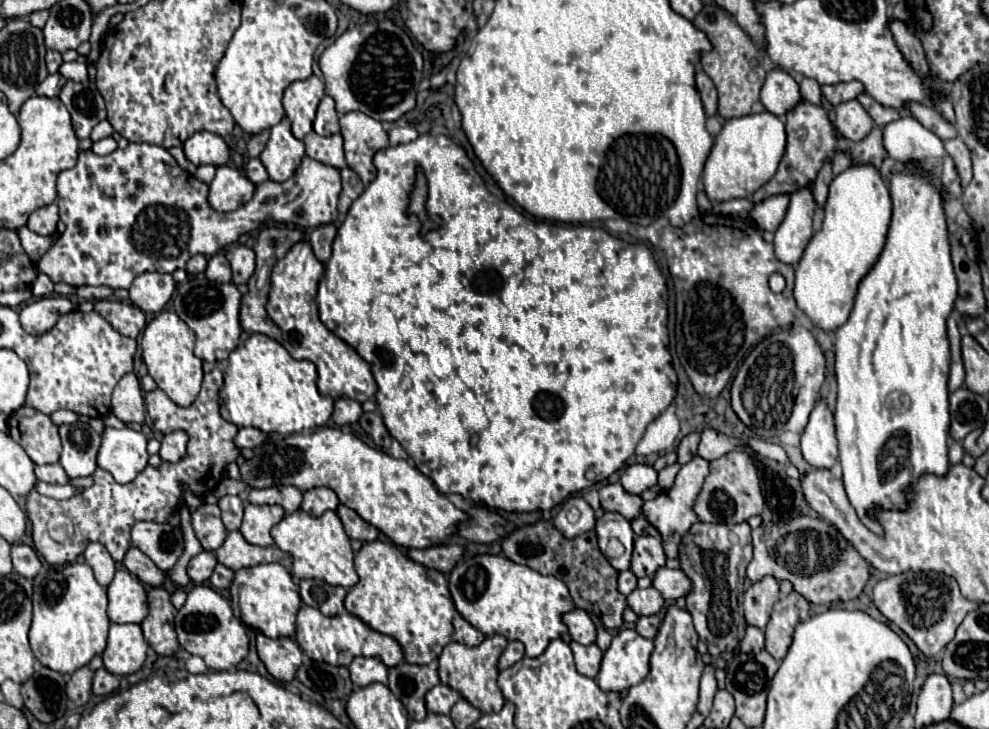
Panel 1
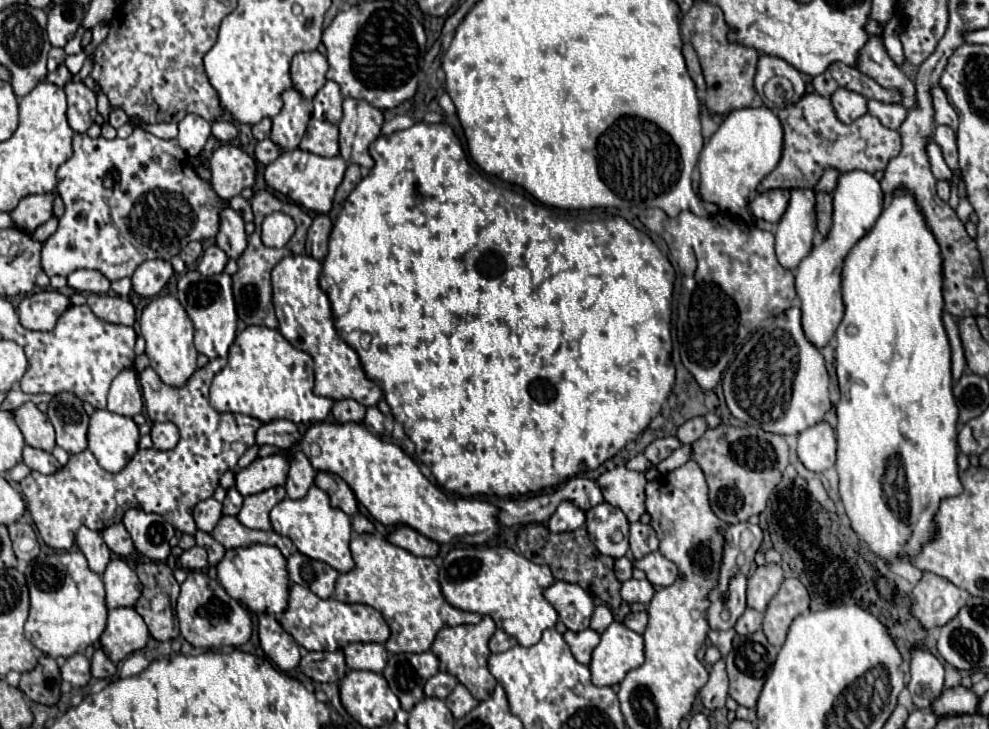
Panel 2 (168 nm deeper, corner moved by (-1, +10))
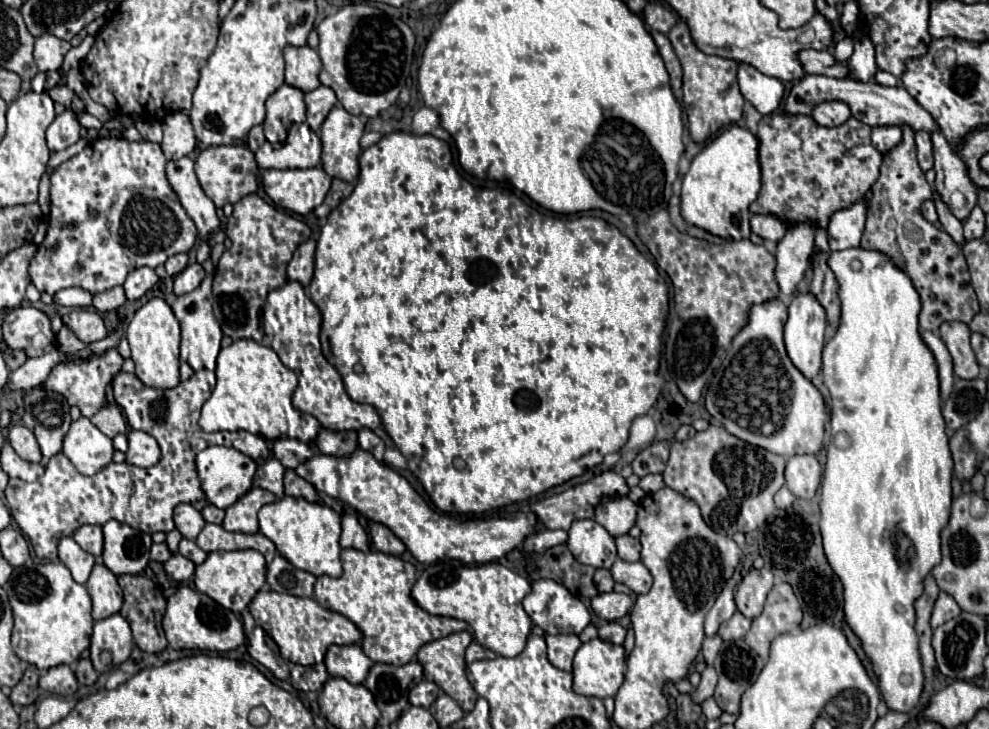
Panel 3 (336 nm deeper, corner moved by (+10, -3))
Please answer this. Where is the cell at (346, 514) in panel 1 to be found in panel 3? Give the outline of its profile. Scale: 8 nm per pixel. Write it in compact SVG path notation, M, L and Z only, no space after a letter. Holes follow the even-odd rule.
M285 470L283 486L285 486L285 494L287 496L303 496L309 502L319 502L317 490L307 480L303 480L301 476L297 476L295 470Z

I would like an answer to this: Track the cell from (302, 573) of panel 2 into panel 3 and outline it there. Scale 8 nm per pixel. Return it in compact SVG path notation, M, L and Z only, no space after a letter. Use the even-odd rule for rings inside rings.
M277 554L273 562L267 564L267 586L277 592L289 592L293 596L313 596L315 576L303 570L297 570L289 564L287 558Z

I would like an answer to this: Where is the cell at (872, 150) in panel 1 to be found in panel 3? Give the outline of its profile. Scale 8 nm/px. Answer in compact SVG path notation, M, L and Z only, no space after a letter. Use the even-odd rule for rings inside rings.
M781 110L767 114L759 122L759 166L761 166L761 192L751 204L753 214L771 214L781 218L785 226L793 222L813 222L817 228L827 228L829 218L853 202L863 200L865 192L879 178L879 166L883 154L871 144L871 128L857 118L849 118L835 128L819 126L811 116L787 116Z

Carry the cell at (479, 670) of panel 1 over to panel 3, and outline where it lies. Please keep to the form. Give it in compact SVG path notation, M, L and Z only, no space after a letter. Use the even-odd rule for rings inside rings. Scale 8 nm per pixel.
M453 632L445 638L439 638L439 640L433 640L433 642L427 642L419 652L417 652L417 658L423 666L423 676L425 680L433 680L437 682L437 686L447 694L451 696L455 702L459 702L459 706L469 712L473 710L475 706L475 700L477 700L477 694L471 686L471 682L467 680L467 674L465 674L465 648L471 644L473 636L469 632Z

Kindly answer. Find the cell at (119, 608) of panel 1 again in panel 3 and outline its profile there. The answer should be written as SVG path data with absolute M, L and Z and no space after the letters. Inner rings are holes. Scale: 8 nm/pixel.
M103 564L93 566L93 574L87 580L87 590L89 590L89 596L93 598L95 620L109 618L121 610L121 604L123 604L121 586L117 584L115 574L107 566Z

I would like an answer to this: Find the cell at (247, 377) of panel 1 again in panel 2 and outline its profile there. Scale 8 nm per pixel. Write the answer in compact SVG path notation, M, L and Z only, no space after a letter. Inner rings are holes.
M252 325L236 335L226 367L216 373L210 387L210 405L218 413L244 413L262 423L288 419L300 425L324 421L332 399L314 395L314 361L308 353L292 347L276 329Z

